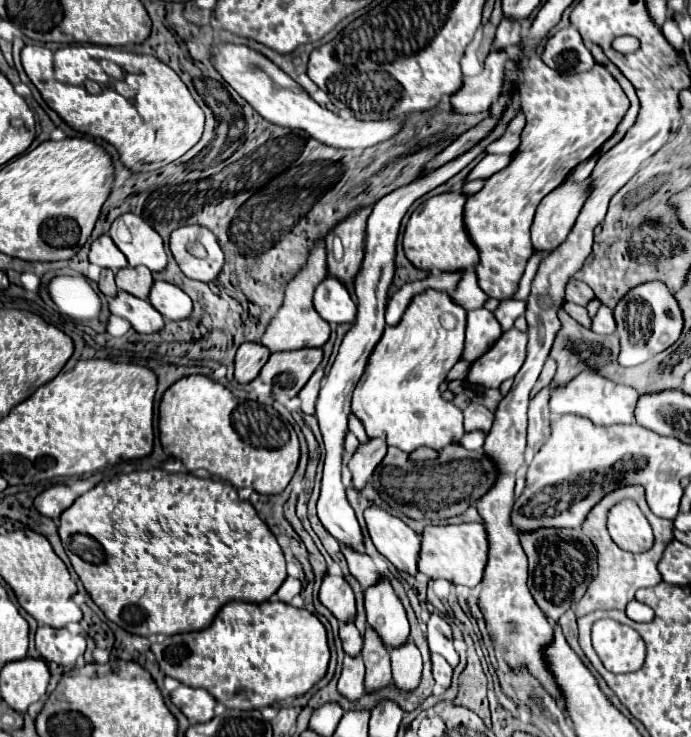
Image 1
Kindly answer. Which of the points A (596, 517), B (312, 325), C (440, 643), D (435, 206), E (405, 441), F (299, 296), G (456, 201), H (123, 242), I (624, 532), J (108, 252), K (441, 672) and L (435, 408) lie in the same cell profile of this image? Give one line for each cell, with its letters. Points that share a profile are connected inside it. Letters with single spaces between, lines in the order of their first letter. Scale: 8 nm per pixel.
A
B F
C
D G
E L
H
I
J
K

